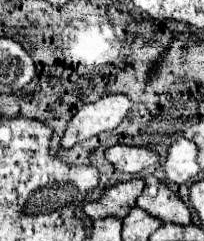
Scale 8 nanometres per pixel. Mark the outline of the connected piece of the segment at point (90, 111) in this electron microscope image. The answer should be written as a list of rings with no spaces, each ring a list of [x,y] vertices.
[[[108,94],[94,104],[82,106],[68,122],[60,148],[68,150],[76,142],[88,140],[90,136],[96,136],[106,130],[114,130],[124,120],[130,106],[132,102],[124,94]]]

